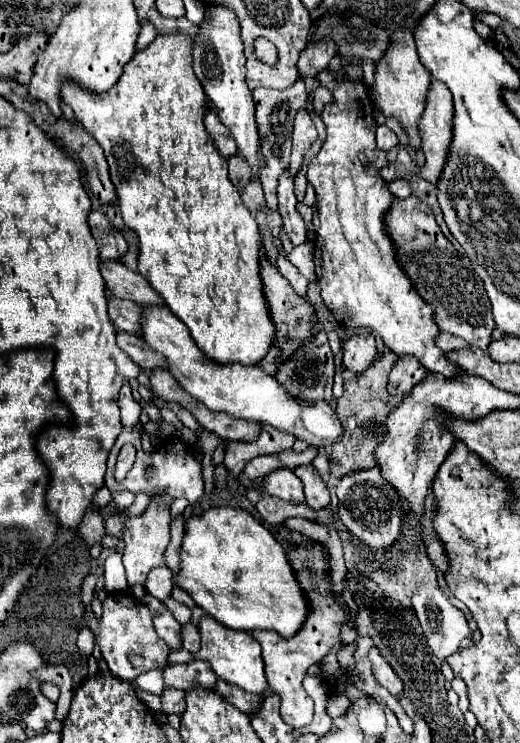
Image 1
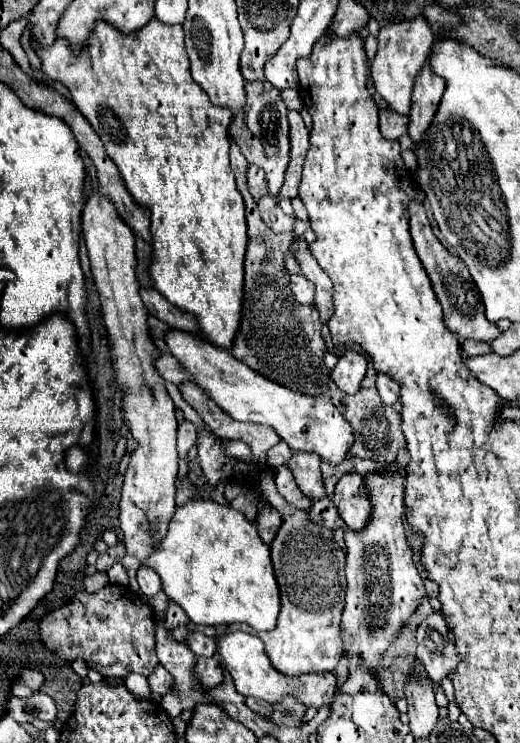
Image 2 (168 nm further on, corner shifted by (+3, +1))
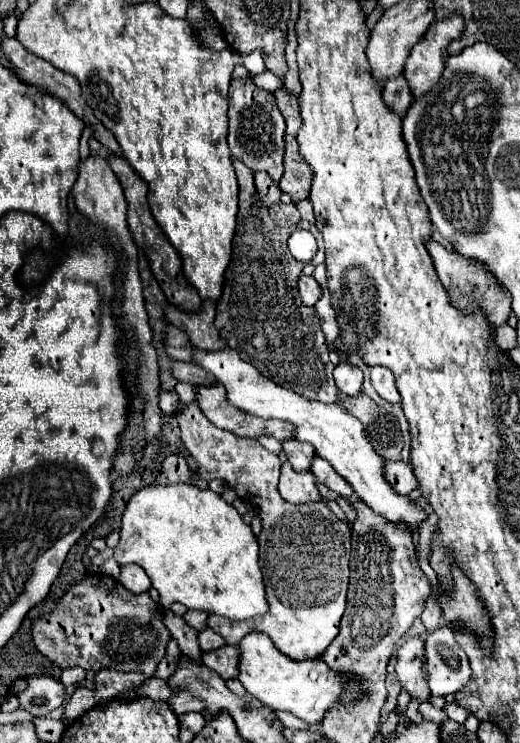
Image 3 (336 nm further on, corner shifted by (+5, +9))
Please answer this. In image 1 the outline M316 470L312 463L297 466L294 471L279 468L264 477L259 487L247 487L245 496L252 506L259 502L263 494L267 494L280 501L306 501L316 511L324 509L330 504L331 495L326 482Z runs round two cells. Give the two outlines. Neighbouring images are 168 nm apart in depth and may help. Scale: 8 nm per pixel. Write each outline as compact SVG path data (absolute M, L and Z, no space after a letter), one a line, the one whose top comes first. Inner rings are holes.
M312 463L294 468L296 476L302 481L306 503L317 511L330 504L331 495L326 482L316 470Z
M279 468L263 478L259 487L247 487L247 496L252 506L259 502L263 494L273 496L280 501L299 503L305 501L302 481L293 470Z

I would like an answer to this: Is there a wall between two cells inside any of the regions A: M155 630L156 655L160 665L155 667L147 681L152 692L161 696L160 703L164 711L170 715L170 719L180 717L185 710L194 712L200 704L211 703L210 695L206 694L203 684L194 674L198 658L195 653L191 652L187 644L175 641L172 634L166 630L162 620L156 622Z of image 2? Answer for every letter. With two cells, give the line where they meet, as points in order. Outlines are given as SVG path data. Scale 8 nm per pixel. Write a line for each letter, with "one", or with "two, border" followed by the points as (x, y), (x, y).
A: two, border (160, 663), (172, 677), (171, 690), (161, 696)

